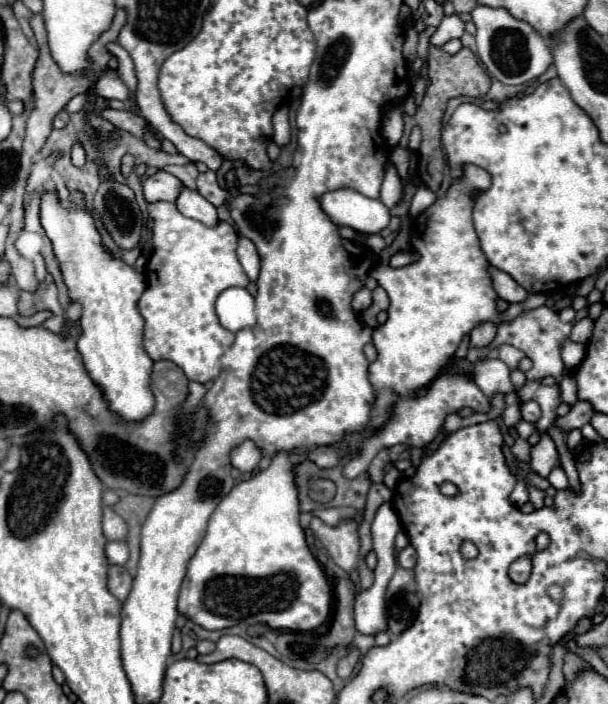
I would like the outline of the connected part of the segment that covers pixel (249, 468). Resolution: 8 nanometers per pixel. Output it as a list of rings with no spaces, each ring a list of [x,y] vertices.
[[[250,439],[242,441],[242,445],[238,445],[230,451],[232,467],[236,467],[242,473],[252,473],[256,469],[256,465],[260,463],[260,459],[262,459],[262,451]]]

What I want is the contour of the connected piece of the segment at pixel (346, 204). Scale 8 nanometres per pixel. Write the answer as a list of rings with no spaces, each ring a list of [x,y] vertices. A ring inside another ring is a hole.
[[[352,189],[330,191],[320,197],[326,215],[340,227],[352,227],[360,233],[380,233],[390,223],[390,209],[380,199],[364,197]]]

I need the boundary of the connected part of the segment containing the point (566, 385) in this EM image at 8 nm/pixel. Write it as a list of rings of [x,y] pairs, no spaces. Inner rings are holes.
[[[566,375],[560,383],[560,389],[562,389],[562,401],[568,403],[568,405],[574,405],[578,401],[578,387],[576,387],[576,381],[572,375]]]

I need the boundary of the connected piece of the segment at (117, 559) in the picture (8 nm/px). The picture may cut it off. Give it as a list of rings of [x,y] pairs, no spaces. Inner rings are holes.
[[[110,541],[106,545],[106,557],[112,565],[124,565],[128,561],[128,545],[124,541]]]

